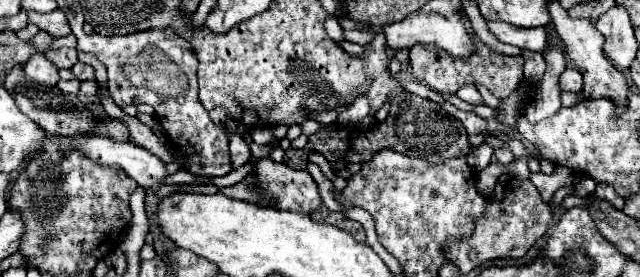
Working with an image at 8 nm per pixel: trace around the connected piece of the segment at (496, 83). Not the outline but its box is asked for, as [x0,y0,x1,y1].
[410,38,523,98]

